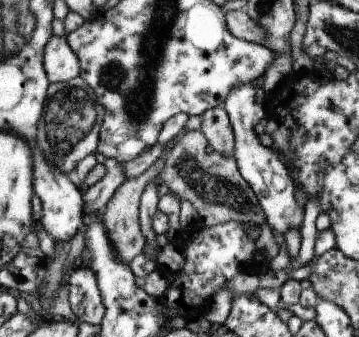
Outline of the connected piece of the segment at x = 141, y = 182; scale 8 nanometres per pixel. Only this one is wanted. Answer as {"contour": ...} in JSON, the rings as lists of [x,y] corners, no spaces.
{"contour":[[[180,134],[176,138],[172,138],[168,144],[164,145],[162,156],[144,174],[128,179],[123,186],[120,186],[114,194],[114,197],[110,200],[110,203],[106,206],[106,211],[102,216],[103,222],[112,240],[113,248],[121,255],[124,263],[132,263],[147,248],[147,237],[144,235],[140,217],[141,200],[146,188],[154,180],[159,180],[159,176],[163,172],[163,167],[166,165],[167,155],[174,148],[174,144],[178,142],[179,136]]]}

